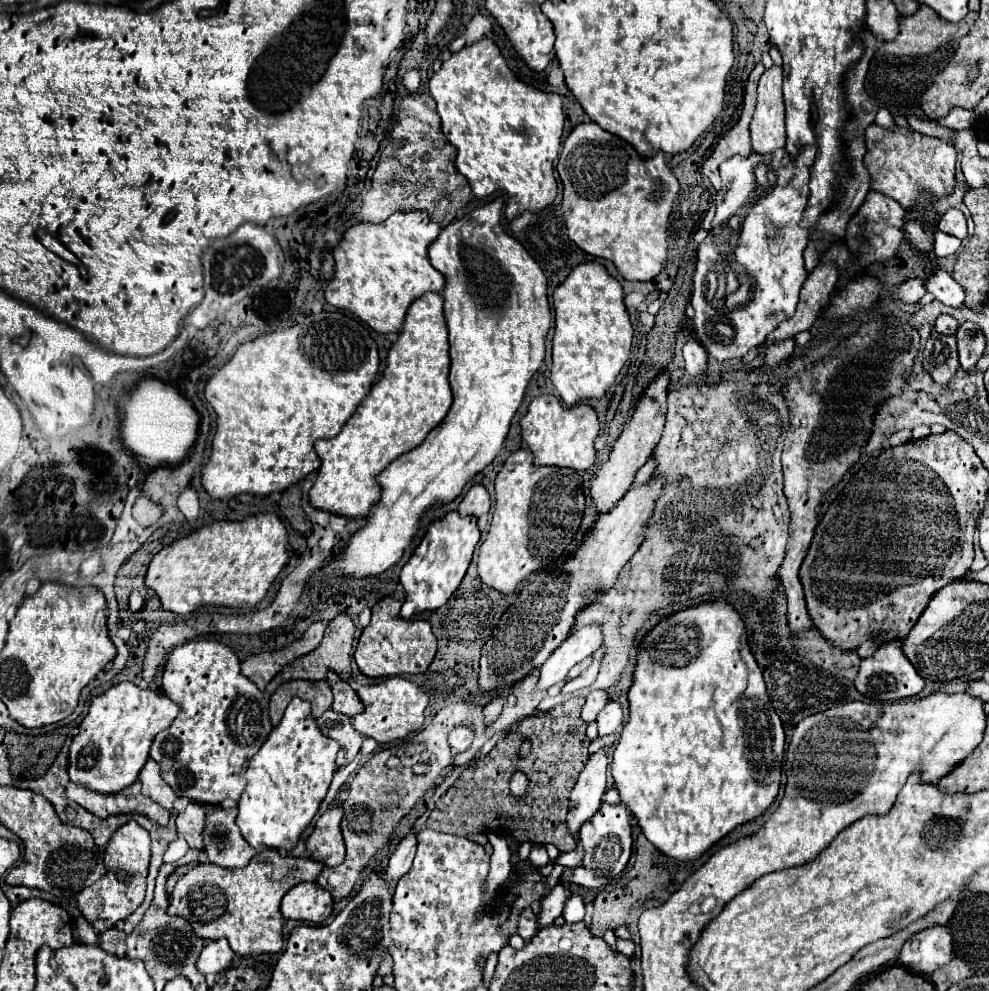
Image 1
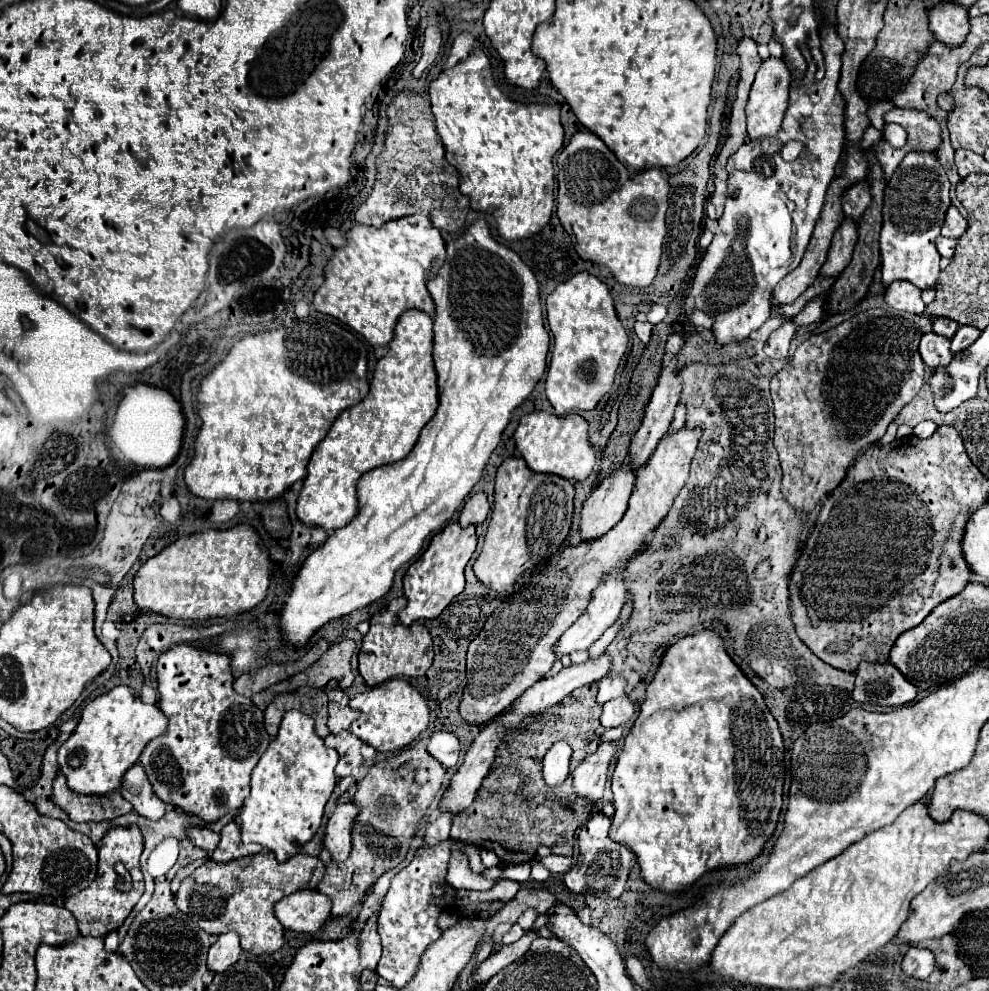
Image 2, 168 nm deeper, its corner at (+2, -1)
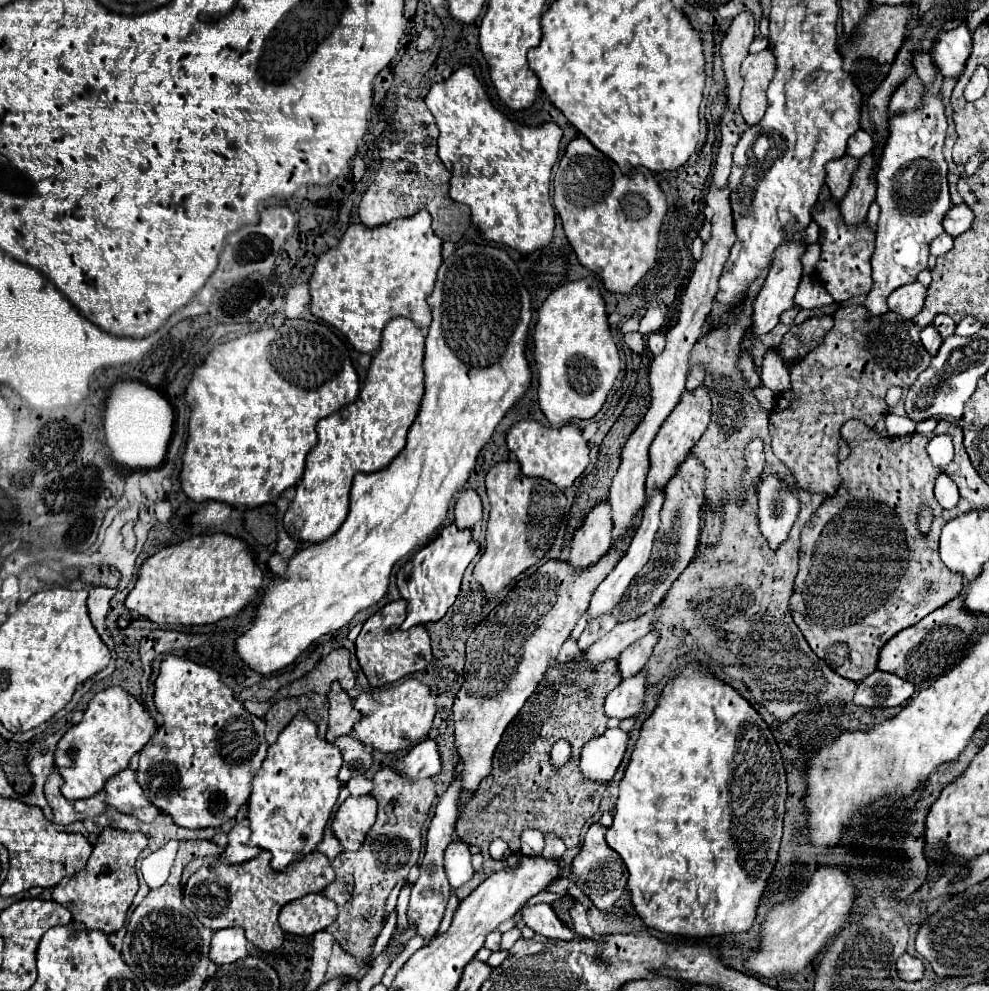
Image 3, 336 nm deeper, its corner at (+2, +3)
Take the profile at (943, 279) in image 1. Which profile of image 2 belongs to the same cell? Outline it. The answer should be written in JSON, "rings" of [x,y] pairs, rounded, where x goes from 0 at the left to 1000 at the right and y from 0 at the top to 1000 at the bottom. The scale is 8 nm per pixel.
{"rings":[[[921,152],[909,164],[903,179],[897,183],[895,197],[893,197],[893,231],[891,231],[891,284],[897,292],[903,284],[919,284],[929,292],[945,290],[947,275],[951,273],[949,263],[951,257],[945,251],[945,241],[951,235],[951,227],[956,221],[956,213],[960,211],[960,181],[956,171],[951,169],[947,156],[941,152]]]}

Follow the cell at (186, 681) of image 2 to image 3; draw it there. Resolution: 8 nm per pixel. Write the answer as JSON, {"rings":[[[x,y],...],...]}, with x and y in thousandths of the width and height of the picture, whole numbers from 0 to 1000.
{"rings":[[[167,661],[163,667],[155,707],[159,717],[165,721],[165,732],[141,760],[139,786],[147,804],[165,820],[171,820],[181,835],[221,835],[236,826],[242,814],[250,810],[254,786],[270,762],[272,752],[266,742],[268,728],[254,721],[246,709],[238,705],[236,697],[223,687],[223,681],[215,673],[201,671],[181,661]]]}

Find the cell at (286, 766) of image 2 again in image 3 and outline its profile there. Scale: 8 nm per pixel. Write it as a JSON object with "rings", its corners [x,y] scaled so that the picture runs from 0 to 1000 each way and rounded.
{"rings":[[[302,717],[298,726],[282,740],[282,746],[272,754],[270,764],[264,772],[264,776],[258,780],[256,790],[254,790],[254,804],[250,810],[250,826],[254,835],[254,851],[274,859],[274,875],[278,879],[288,877],[292,871],[300,869],[302,865],[319,859],[321,851],[327,845],[329,832],[335,824],[337,812],[341,808],[345,788],[341,786],[341,780],[345,776],[345,758],[337,752],[331,750],[329,746],[323,746],[321,742],[321,732]]]}

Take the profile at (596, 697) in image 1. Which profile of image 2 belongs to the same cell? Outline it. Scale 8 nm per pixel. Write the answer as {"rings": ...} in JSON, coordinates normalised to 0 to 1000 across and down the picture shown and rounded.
{"rings":[[[614,681],[606,689],[606,699],[604,699],[604,709],[610,711],[620,703],[626,703],[632,699],[632,685],[628,681]]]}

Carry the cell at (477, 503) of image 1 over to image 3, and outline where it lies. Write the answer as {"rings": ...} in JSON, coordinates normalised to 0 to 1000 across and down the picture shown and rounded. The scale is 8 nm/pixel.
{"rings":[[[470,493],[460,508],[460,528],[464,534],[478,534],[486,528],[488,510],[486,502],[478,493]]]}

